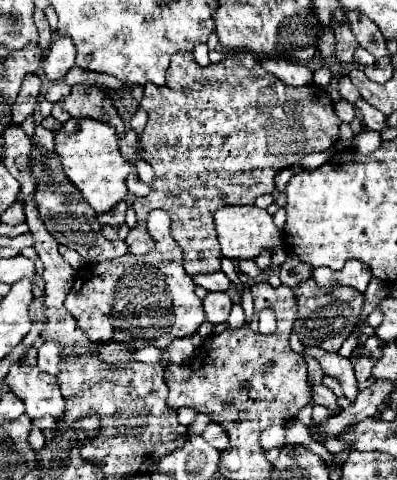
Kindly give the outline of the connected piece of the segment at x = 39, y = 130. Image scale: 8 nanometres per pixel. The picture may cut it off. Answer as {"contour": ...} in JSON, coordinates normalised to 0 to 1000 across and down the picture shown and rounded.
{"contour":[[[93,263],[88,267],[88,283],[83,283],[83,296],[88,300],[103,300],[103,304],[113,304],[118,308],[118,317],[128,317],[134,313],[134,304],[139,304],[139,279],[144,275],[134,275],[134,271],[118,271],[113,263]]]}

